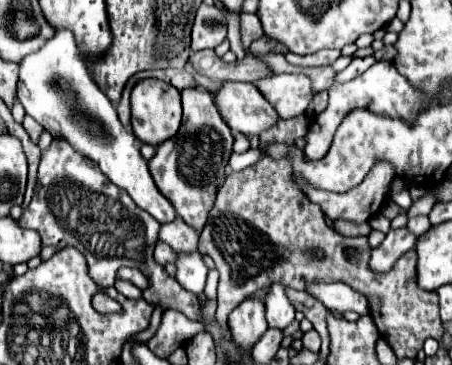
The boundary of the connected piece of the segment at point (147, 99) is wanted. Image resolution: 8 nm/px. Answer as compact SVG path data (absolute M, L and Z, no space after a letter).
M145 78L139 80L137 86L133 86L131 92L131 126L133 134L151 146L157 146L165 142L167 138L175 136L181 124L181 94L171 84L157 80L157 78Z

